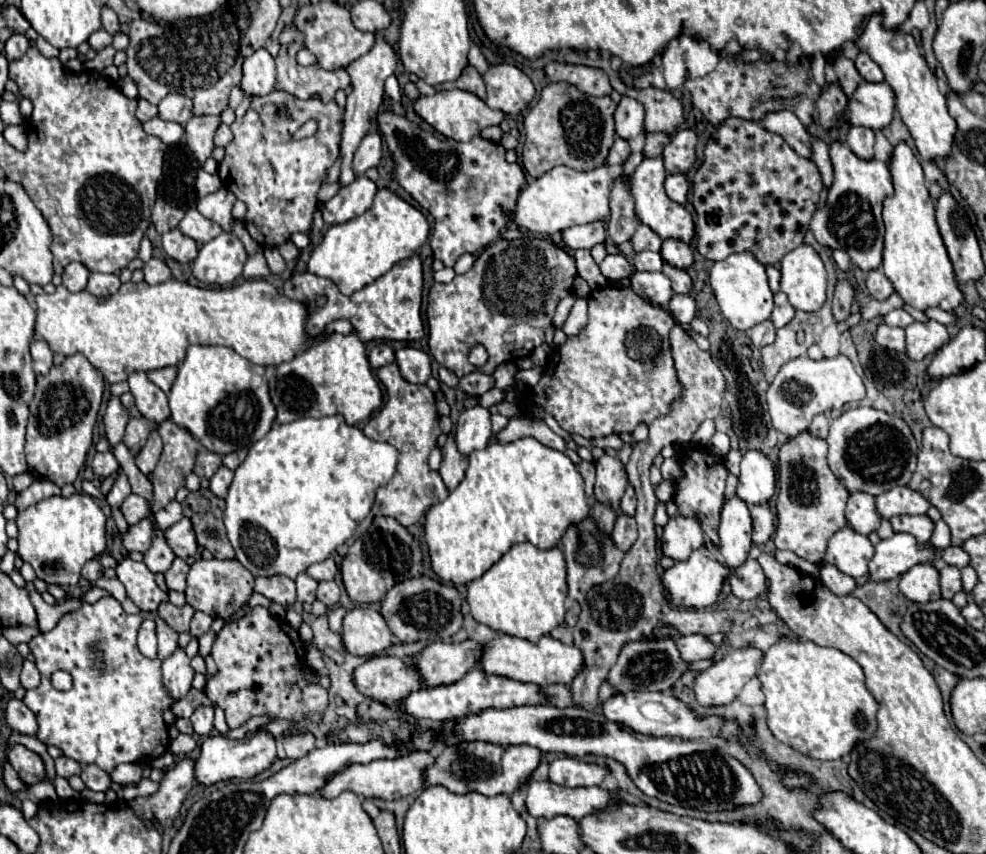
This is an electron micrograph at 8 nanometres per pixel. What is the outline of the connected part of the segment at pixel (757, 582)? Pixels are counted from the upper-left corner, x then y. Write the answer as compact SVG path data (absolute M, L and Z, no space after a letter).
M747 560L743 566L735 568L731 578L729 578L729 584L731 584L731 590L737 598L741 600L751 600L751 598L757 598L761 592L765 592L765 574L761 570L761 564L757 560Z

